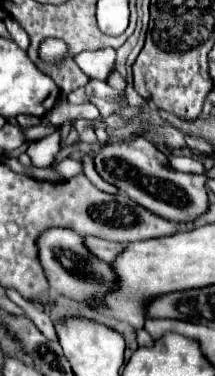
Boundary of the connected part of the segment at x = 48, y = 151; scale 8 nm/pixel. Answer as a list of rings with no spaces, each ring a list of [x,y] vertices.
[[[54,132],[48,138],[30,142],[26,154],[32,158],[34,166],[48,168],[48,166],[52,166],[56,162],[58,150],[60,150],[60,136],[58,136],[58,132]]]

